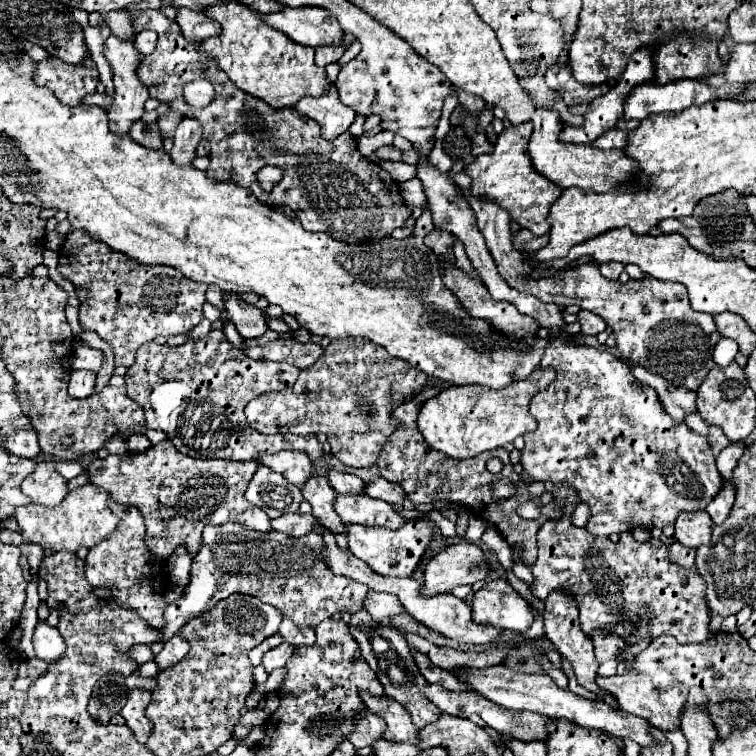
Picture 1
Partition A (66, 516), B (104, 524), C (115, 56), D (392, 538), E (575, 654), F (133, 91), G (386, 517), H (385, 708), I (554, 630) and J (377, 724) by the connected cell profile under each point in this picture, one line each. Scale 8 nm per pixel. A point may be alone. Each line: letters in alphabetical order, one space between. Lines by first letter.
A B
C F
D
E I
G
H
J

